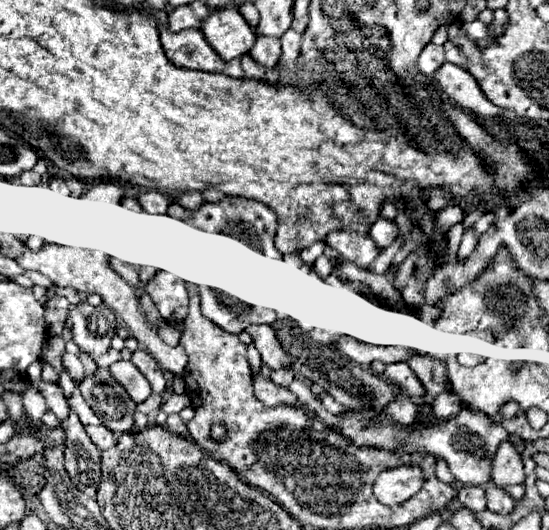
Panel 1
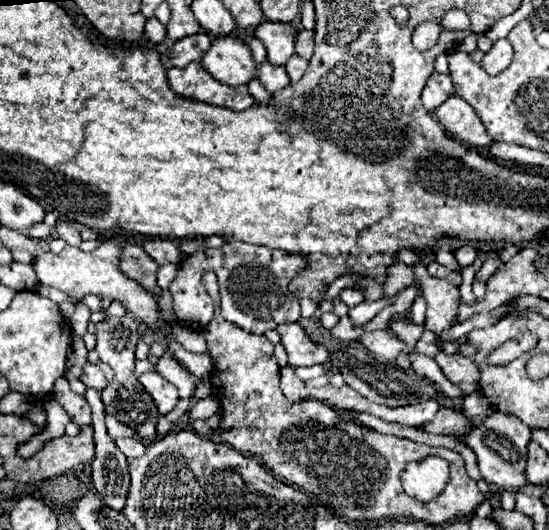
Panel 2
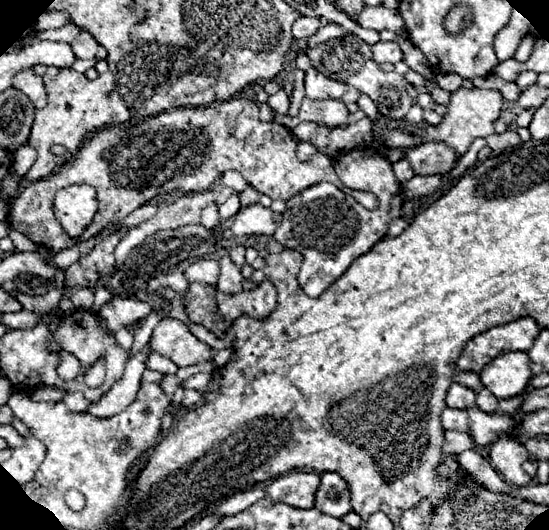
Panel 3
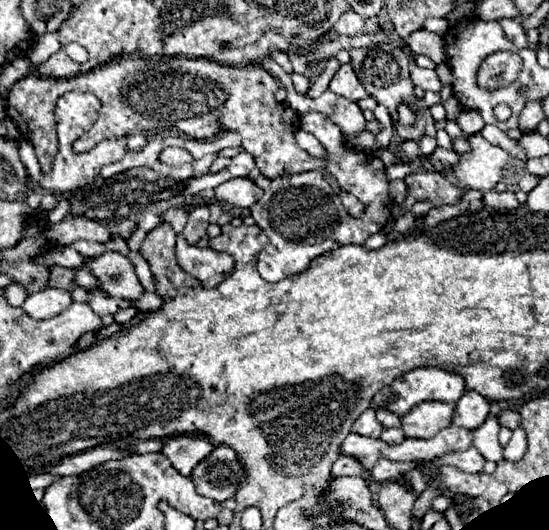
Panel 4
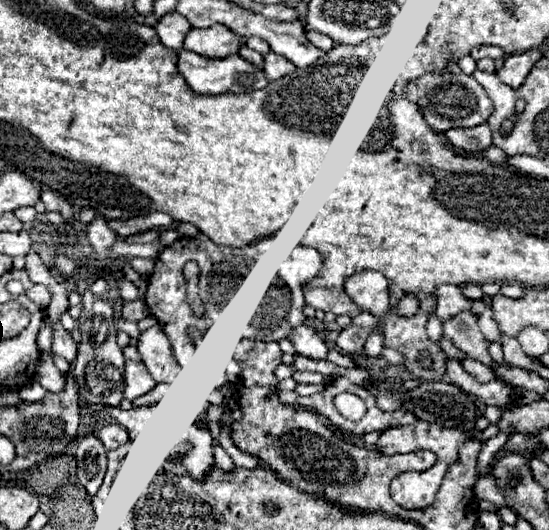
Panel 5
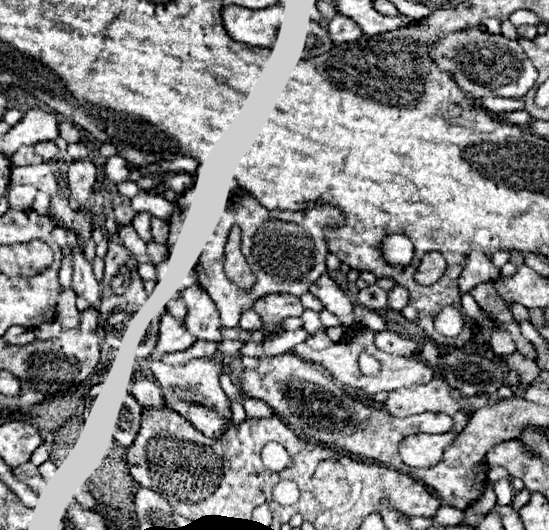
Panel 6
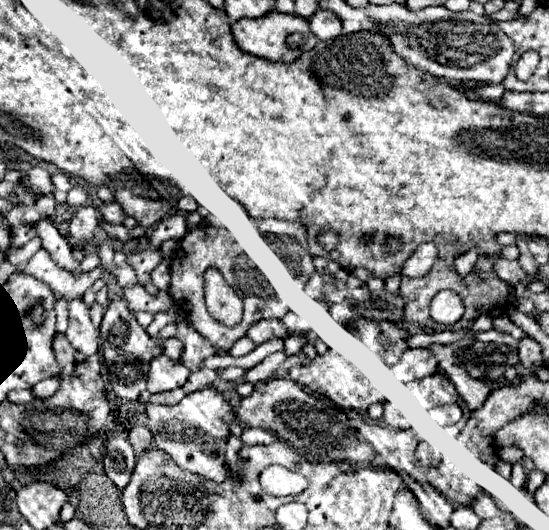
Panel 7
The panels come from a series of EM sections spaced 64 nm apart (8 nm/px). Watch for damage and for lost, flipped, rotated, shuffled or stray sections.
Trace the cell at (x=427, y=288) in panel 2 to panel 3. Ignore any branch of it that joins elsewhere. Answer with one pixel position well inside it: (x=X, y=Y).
(x=173, y=339)

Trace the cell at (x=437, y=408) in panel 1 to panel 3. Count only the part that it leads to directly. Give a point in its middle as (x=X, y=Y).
(x=82, y=298)

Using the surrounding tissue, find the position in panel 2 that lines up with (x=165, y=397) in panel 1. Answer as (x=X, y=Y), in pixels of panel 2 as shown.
(x=192, y=401)

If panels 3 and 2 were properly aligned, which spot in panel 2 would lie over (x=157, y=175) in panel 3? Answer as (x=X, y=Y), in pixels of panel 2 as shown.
(x=342, y=444)

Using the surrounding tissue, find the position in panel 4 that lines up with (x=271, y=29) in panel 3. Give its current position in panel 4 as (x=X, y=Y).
(x=319, y=14)

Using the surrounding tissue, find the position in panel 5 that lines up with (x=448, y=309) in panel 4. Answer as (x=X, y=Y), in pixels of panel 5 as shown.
(x=155, y=135)

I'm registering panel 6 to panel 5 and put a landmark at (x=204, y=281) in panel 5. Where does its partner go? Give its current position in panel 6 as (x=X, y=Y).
(x=248, y=240)

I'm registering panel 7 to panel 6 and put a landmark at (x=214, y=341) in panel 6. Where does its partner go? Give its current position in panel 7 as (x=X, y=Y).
(x=205, y=373)

